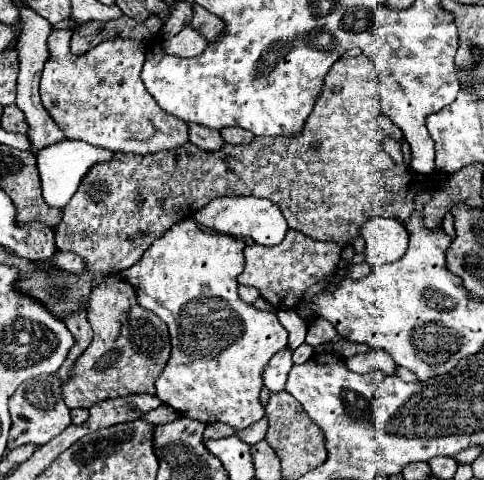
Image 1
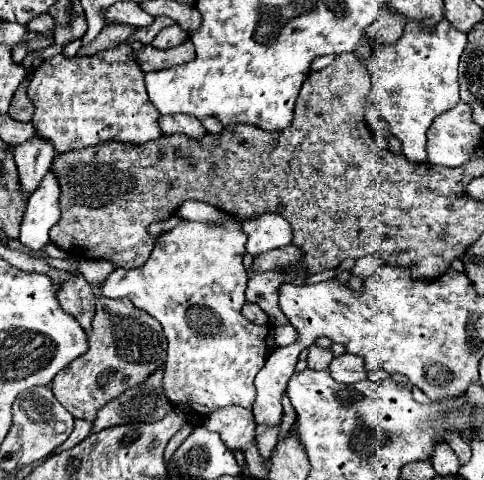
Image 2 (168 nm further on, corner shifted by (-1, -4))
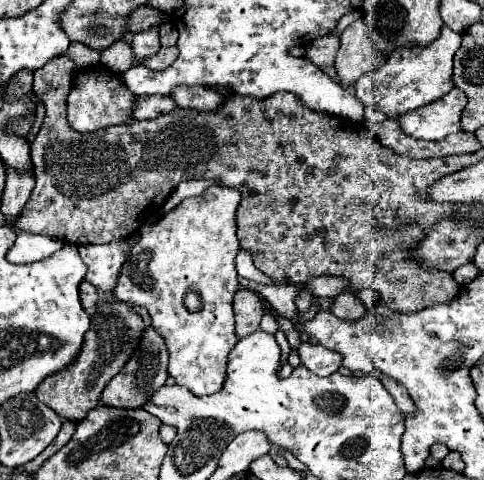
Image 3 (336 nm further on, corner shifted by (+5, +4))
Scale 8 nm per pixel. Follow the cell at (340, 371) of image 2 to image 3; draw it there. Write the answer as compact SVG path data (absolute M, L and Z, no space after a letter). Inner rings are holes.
M302 342L296 348L296 352L300 356L300 364L318 376L334 374L334 372L338 372L338 368L342 364L342 356L338 356L338 352L322 348L320 344Z

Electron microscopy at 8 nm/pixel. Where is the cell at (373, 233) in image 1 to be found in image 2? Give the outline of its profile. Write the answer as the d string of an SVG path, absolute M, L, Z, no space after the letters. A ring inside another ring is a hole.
M370 254L370 256L360 258L360 260L354 264L352 274L360 276L360 278L368 278L368 276L370 276L372 272L376 272L382 264L384 264L384 262L382 262L382 258L380 258L378 254Z

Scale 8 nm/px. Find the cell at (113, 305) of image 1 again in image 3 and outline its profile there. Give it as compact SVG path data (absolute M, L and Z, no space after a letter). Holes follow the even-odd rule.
M102 300L98 304L96 314L92 316L92 326L86 332L80 358L70 368L56 372L54 376L48 376L36 388L36 398L44 402L48 408L52 408L60 418L80 422L86 416L86 412L90 412L90 408L98 406L104 386L112 380L114 374L122 370L128 356L134 352L144 326L144 320L124 302Z

